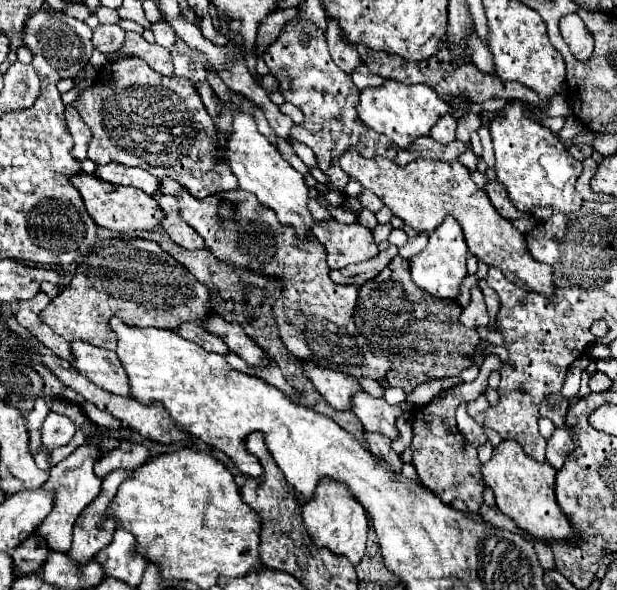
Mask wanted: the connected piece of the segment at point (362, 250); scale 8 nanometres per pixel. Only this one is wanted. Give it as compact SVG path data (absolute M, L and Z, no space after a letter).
M337 220L317 222L313 226L313 234L327 248L327 264L329 268L345 268L349 264L365 262L377 256L377 246L373 242L373 234L369 228L355 224L339 224Z

